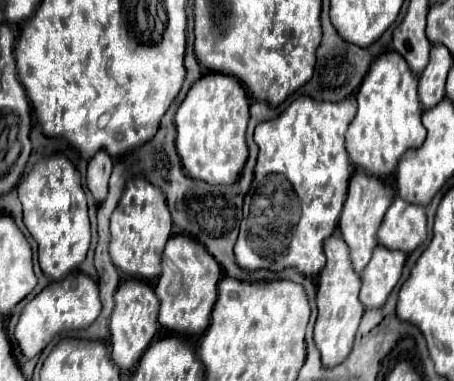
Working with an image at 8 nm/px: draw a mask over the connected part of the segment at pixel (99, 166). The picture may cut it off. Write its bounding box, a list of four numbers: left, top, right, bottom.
[86,149,114,203]

